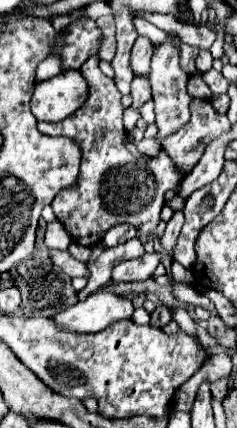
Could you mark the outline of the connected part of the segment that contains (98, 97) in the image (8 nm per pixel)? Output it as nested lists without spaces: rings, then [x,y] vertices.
[[[88,59],[82,69],[88,83],[88,99],[84,105],[72,117],[60,123],[38,123],[38,131],[44,135],[70,137],[76,143],[80,139],[78,145],[82,147],[82,165],[78,187],[60,191],[60,195],[56,195],[52,201],[52,211],[72,241],[84,247],[98,245],[104,233],[120,223],[154,235],[160,223],[160,209],[164,207],[164,193],[174,189],[180,181],[180,173],[164,151],[156,157],[144,157],[140,165],[140,159],[124,147],[122,95],[114,81],[100,71],[98,61],[100,59]]]

